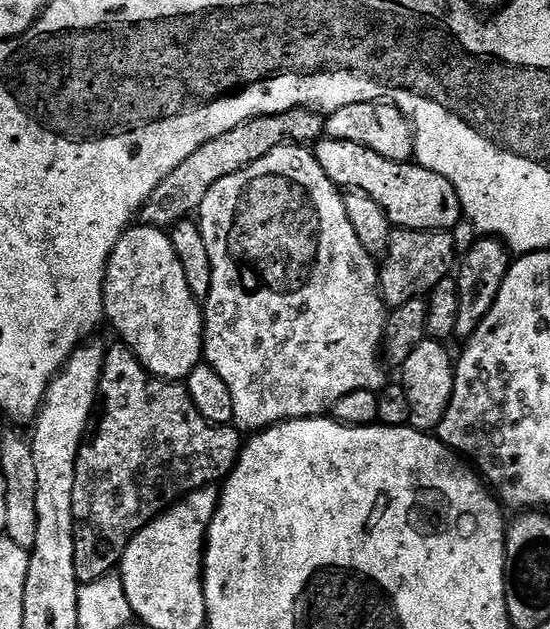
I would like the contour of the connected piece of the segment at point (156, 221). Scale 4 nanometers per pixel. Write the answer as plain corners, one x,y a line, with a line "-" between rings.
265,116
250,120
235,130
221,134
201,146
178,169
173,170
155,189
139,212
144,226
169,229
190,218
200,210
210,187
231,173
242,171
247,165
265,157
271,149
284,146
289,140
302,140
303,129
299,125
285,123
282,116

